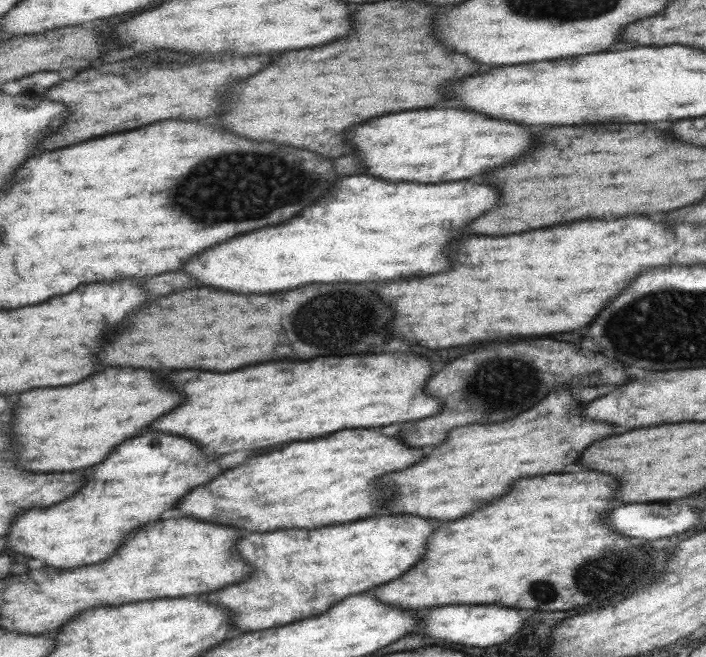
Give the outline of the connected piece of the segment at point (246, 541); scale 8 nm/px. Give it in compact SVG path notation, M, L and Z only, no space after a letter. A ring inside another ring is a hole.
M377 516L321 530L297 530L297 552L295 530L277 530L265 536L249 534L237 542L237 550L255 572L261 570L263 574L249 574L245 580L213 592L209 602L217 604L219 600L219 604L229 610L233 626L245 632L317 617L329 606L344 601L345 596L360 594L399 578L421 560L421 554L425 554L425 540L431 532L433 526L425 518Z

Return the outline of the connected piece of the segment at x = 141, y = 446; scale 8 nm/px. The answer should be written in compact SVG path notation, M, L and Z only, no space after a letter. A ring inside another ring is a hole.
M147 432L143 436L131 438L129 442L123 442L123 446L113 450L113 454L105 458L105 462L93 466L91 472L85 474L87 482L81 492L77 490L77 494L69 496L57 506L37 508L21 514L21 518L13 522L11 534L7 536L9 548L19 550L19 554L43 560L45 564L55 568L79 568L97 564L109 558L113 550L123 542L123 538L127 538L131 532L149 522L157 522L159 514L169 508L175 508L177 500L183 498L191 488L211 482L221 472L223 468L219 468L217 456L213 456L211 464L211 456L199 452L193 442L173 436L169 432Z

